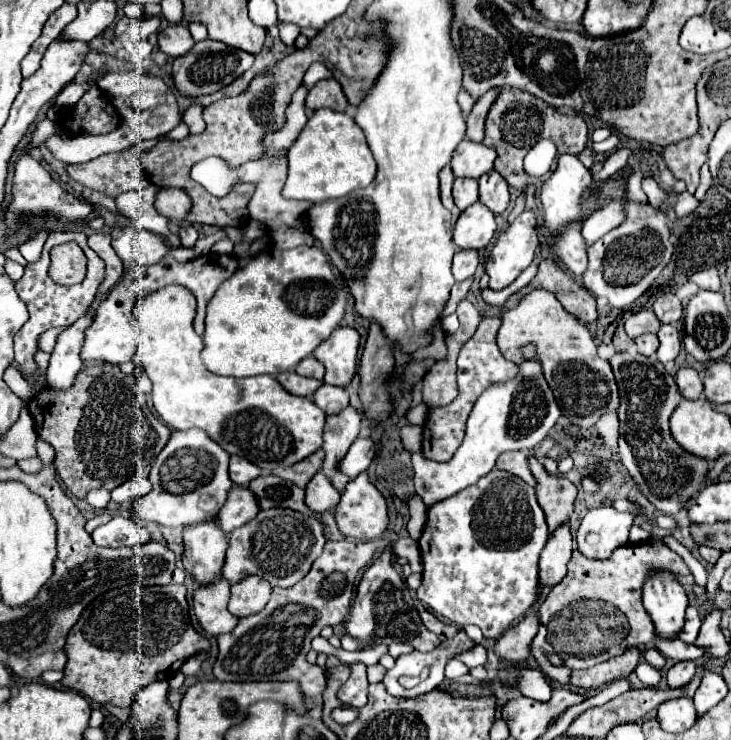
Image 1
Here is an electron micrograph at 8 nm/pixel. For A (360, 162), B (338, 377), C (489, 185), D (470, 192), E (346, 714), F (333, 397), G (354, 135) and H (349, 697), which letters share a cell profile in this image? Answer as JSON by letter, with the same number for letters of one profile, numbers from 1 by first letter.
{"A":1,"B":2,"C":3,"D":4,"E":5,"F":6,"G":1,"H":7}

